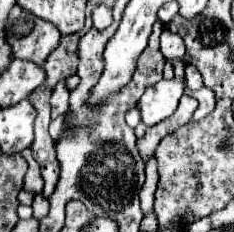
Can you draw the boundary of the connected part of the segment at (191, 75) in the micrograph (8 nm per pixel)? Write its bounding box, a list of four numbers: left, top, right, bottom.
[185,66,203,90]

